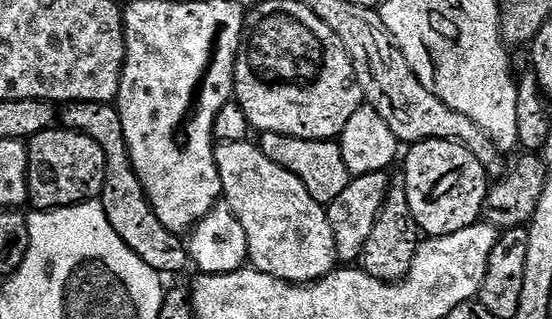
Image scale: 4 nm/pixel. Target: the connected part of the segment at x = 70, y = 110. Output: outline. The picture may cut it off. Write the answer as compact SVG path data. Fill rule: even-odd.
M82 101L81 103L69 103L63 108L62 123L65 128L79 129L89 135L102 149L108 158L108 176L104 182L102 202L106 209L106 217L110 225L126 241L128 248L146 265L150 265L155 271L167 273L167 271L180 271L184 266L189 266L188 249L185 240L177 232L166 229L162 221L152 212L152 206L148 203L148 197L144 194L144 186L141 185L136 170L132 167L132 158L128 155L128 143L122 133L122 117L112 103L95 103L94 101Z

